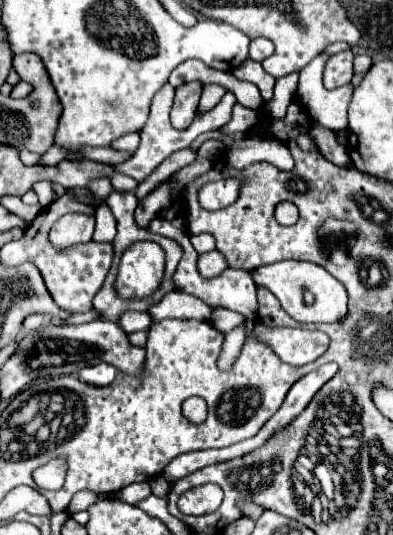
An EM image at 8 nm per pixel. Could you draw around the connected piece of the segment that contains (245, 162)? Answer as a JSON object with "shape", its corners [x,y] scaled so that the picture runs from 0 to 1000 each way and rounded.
{"shape":[[[623,258],[603,264],[578,279],[575,303],[601,318],[621,318],[646,303],[682,303],[723,321],[748,314],[748,299],[733,277],[697,258]]]}

